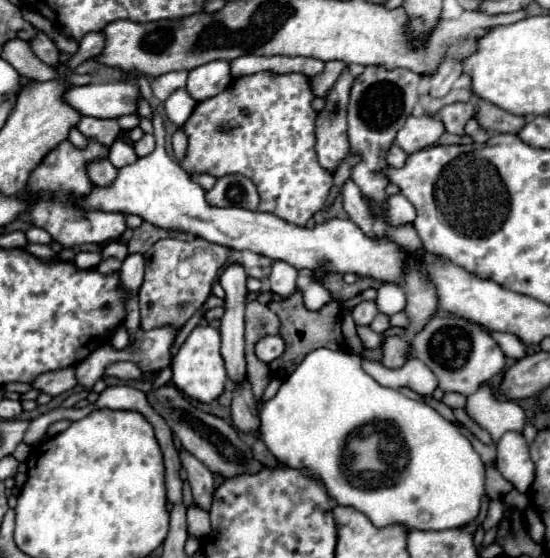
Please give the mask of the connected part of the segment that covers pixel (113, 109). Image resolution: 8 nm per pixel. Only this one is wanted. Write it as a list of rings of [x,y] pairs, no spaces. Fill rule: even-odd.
[[[127,80],[73,86],[65,92],[63,100],[81,116],[93,118],[119,118],[137,112],[139,90]]]

